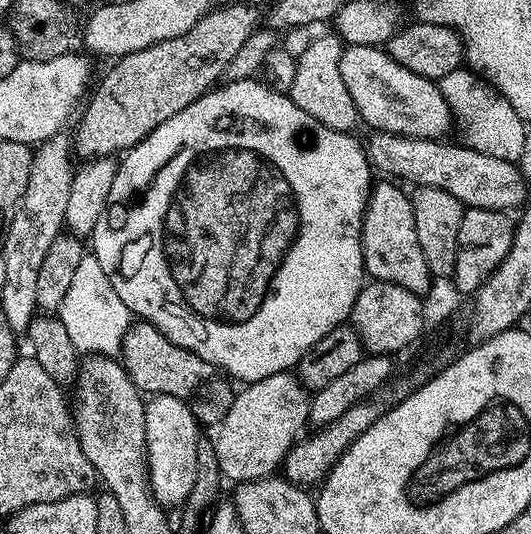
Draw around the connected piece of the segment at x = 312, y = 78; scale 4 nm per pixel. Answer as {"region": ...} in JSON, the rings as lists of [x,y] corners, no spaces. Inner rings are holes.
{"region":[[[315,35],[308,50],[297,58],[296,79],[292,81],[288,95],[292,102],[296,102],[296,106],[300,106],[300,110],[304,110],[304,114],[312,114],[312,118],[328,126],[328,130],[353,133],[354,124],[359,123],[359,118],[356,104],[352,102],[352,97],[340,78],[340,58],[344,45],[341,36],[329,35]]]}

